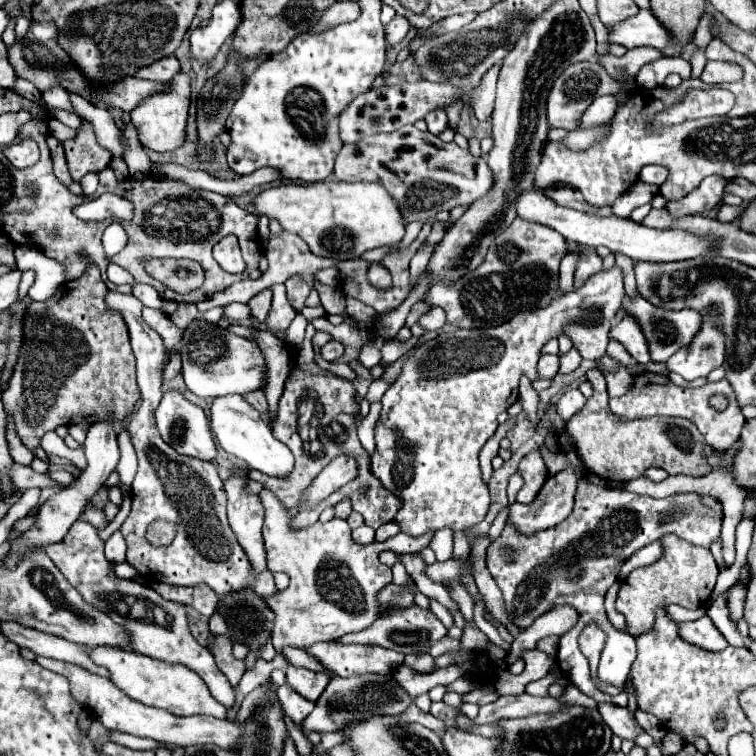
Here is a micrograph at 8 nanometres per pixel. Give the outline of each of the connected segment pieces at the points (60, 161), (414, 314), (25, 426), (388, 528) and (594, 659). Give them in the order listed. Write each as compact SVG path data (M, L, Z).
M49 135L49 137L47 137L47 145L49 145L49 149L51 149L55 177L57 177L65 187L69 187L69 185L73 183L73 179L71 179L71 173L69 173L69 169L67 169L67 159L65 159L63 145L61 145L53 135Z
M421 299L419 303L415 303L415 305L411 307L409 317L407 317L407 327L413 327L413 325L417 323L417 319L419 319L427 309L429 309L429 305L427 305L427 303L423 303L423 299Z
M97 267L87 269L79 279L63 283L59 291L43 301L33 301L25 315L25 347L21 347L19 361L15 365L15 373L9 381L9 387L3 391L5 411L11 413L15 431L23 445L29 451L35 451L41 445L41 437L49 431L55 431L59 425L67 423L97 423L99 419L113 417L123 421L133 413L135 403L141 399L139 387L135 381L135 357L129 345L129 333L113 311L107 311L103 303L107 287L99 275Z
M385 523L385 525L381 525L381 527L377 529L375 539L377 539L377 541L387 541L389 537L393 537L393 535L397 535L397 533L399 533L399 527L397 527L395 523Z
M587 625L583 629L583 633L579 635L579 647L583 651L583 655L587 657L589 665L591 665L591 679L593 683L597 685L599 691L605 691L609 695L617 695L621 689L612 685L603 685L597 677L597 665L599 665L599 655L601 655L601 649L605 645L605 633L597 627L597 625Z

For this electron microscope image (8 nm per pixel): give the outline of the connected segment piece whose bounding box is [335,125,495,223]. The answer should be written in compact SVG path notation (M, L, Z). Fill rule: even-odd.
M405 125L399 131L373 135L353 145L343 145L335 159L335 177L339 181L379 183L397 203L405 223L431 221L439 211L451 211L459 205L473 205L485 197L495 177L483 157L463 151L457 143L445 143L429 131Z

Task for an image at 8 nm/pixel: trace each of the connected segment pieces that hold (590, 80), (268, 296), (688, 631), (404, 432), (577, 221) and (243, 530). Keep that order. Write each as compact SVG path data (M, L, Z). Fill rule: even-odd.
M599 61L575 63L559 75L559 79L555 81L555 85L547 97L547 121L551 127L563 127L563 129L573 131L579 123L579 117L593 103L595 97L617 95L621 89L623 89L623 85L615 77L611 77Z
M269 288L264 289L255 295L251 301L249 301L249 307L251 307L251 317L257 317L259 321L265 321L267 317L267 311L271 308L272 293Z
M709 615L697 619L697 621L685 621L679 623L679 635L693 643L699 645L707 651L723 651L729 643L723 639L723 635L719 633L719 629L715 627L715 623L709 619Z
M613 265L599 275L593 275L583 289L571 291L565 297L557 297L551 307L543 307L539 311L527 311L515 315L511 321L489 327L489 329L455 329L449 333L439 333L427 343L411 347L403 355L403 371L401 377L385 391L381 399L381 415L375 425L375 441L377 449L371 457L373 475L383 483L387 491L401 499L401 509L395 515L395 523L403 533L411 537L425 535L427 531L439 531L449 527L451 531L467 531L485 519L489 511L489 489L481 481L479 471L479 451L487 443L487 439L497 431L497 415L507 411L519 399L519 379L523 375L534 381L539 379L537 361L541 357L541 347L547 341L545 327L557 327L549 331L549 339L557 337L563 329L559 327L581 327L577 331L567 331L573 341L573 347L579 349L583 359L599 359L607 349L607 327L605 319L613 319L617 309L625 299L623 287L623 271ZM565 313L595 313L581 315L581 319L567 319ZM403 443L411 451L403 451Z
M523 189L515 195L515 211L517 217L527 219L531 223L539 223L545 225L549 229L559 231L565 239L569 241L577 241L589 247L607 247L613 253L623 253L627 257L631 257L633 261L653 261L653 263L665 263L665 261L683 261L683 259L693 259L699 255L707 255L707 257L715 257L715 253L711 251L711 243L707 239L699 239L695 235L687 235L685 231L659 231L659 229L649 229L643 227L641 223L635 223L631 219L619 219L619 217L595 217L595 215L587 215L575 209L567 209L557 205L551 197L545 195L543 189Z
M247 473L233 475L225 483L227 491L227 515L229 515L229 525L247 553L247 559L251 563L251 569L255 573L267 571L267 555L263 547L263 537L261 537L261 525L263 525L263 505L259 503L257 495L249 495L243 491Z

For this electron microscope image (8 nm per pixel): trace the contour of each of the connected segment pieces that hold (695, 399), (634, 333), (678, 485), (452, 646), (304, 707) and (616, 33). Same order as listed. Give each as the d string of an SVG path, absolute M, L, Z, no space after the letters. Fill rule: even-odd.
M641 373L641 375L635 375L633 383L629 385L629 391L623 397L609 398L609 408L615 415L625 415L625 417L633 417L633 419L653 417L653 415L683 415L697 425L697 429L703 433L705 441L711 447L715 447L717 451L727 451L739 439L741 427L743 427L743 413L741 413L739 405L735 403L735 393L731 391L731 383L727 379L721 379L717 383L707 383L699 389L691 389L691 387L685 389L685 387L677 387L677 385L669 383L667 375ZM717 393L723 393L729 401L725 411L717 411L711 407L711 397Z
M627 315L621 323L613 325L611 327L611 337L621 341L637 363L649 363L651 361L647 339L643 335L643 329L641 329L639 321L633 315Z
M735 443L727 453L725 453L725 459L721 463L719 469L715 469L713 473L704 477L691 477L686 475L673 475L669 476L669 479L665 481L651 481L649 477L639 477L635 481L629 481L629 483L621 483L617 489L623 489L623 491L633 491L633 493L641 493L641 495L649 495L649 497L667 497L667 495L675 495L675 493L697 493L697 495L709 495L713 499L717 499L721 505L723 505L723 511L725 511L725 519L723 519L723 529L721 529L721 543L723 543L723 559L727 565L731 565L735 561L735 527L737 523L741 521L741 511L743 511L743 499L747 497L747 491L741 491L741 487L737 487L731 479L731 457L733 453L737 451L739 443Z
M445 636L443 639L435 643L435 645L431 646L431 649L429 649L429 654L433 658L436 658L443 655L445 651L457 651L457 649L461 649L460 640Z
M281 685L281 687L277 689L277 697L279 697L281 705L283 705L283 711L287 713L287 717L289 717L295 725L299 725L299 723L313 711L313 707L315 707L315 703L303 699L303 697L301 697L299 693L295 693L289 685Z
M641 9L635 17L617 23L609 31L609 41L625 45L627 49L639 45L651 45L657 49L665 49L673 43L673 35L649 9Z

